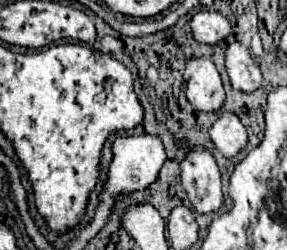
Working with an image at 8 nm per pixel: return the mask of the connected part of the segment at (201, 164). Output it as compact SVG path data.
M207 149L189 151L181 163L181 183L197 213L215 213L223 207L221 173Z

